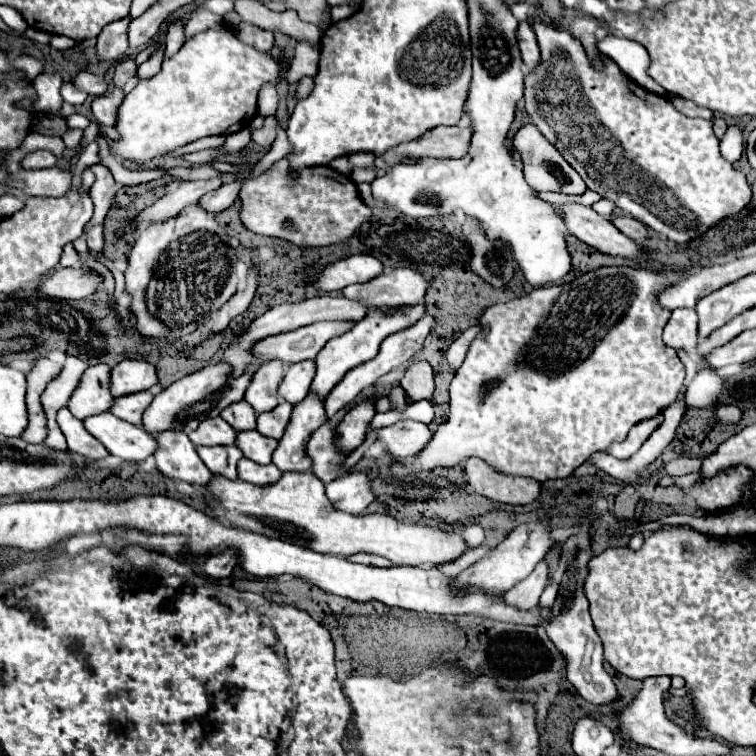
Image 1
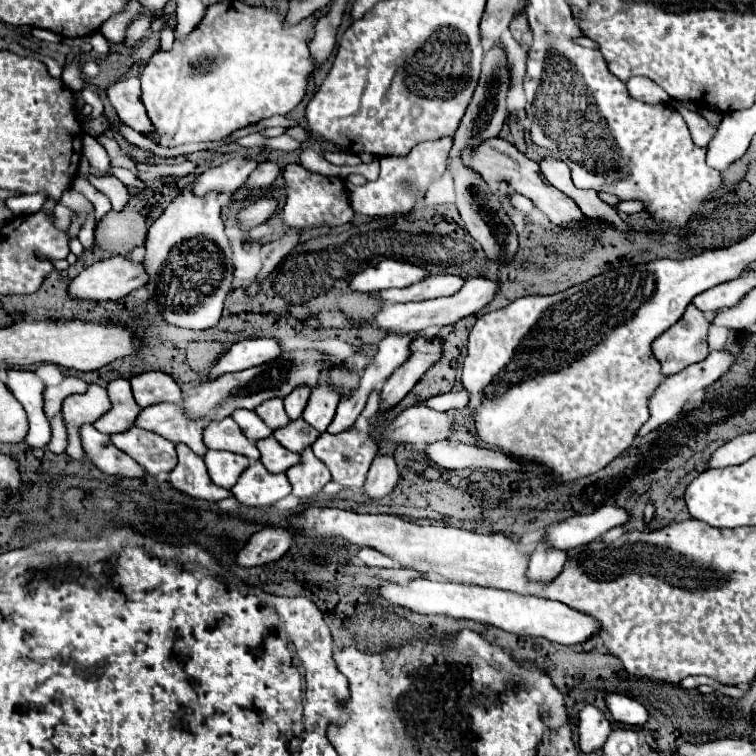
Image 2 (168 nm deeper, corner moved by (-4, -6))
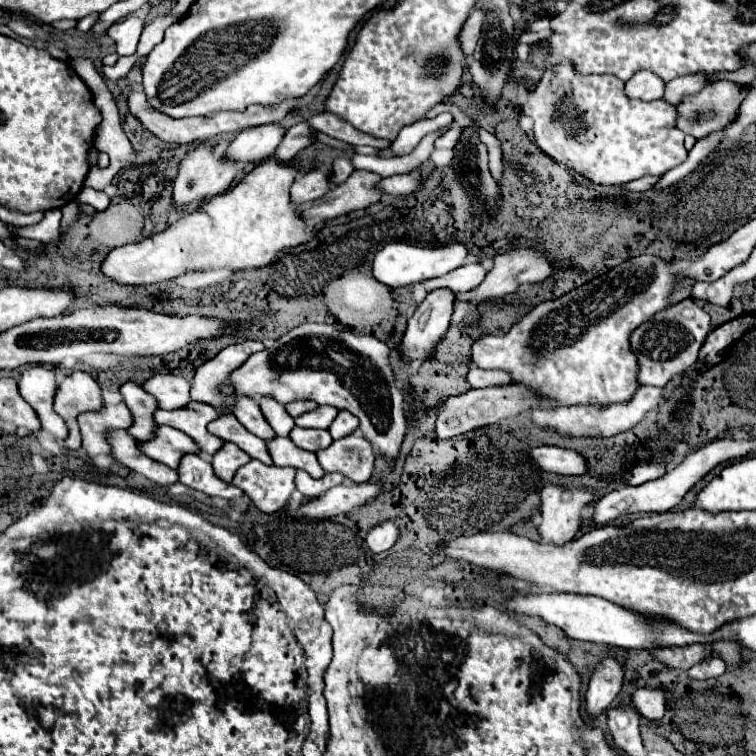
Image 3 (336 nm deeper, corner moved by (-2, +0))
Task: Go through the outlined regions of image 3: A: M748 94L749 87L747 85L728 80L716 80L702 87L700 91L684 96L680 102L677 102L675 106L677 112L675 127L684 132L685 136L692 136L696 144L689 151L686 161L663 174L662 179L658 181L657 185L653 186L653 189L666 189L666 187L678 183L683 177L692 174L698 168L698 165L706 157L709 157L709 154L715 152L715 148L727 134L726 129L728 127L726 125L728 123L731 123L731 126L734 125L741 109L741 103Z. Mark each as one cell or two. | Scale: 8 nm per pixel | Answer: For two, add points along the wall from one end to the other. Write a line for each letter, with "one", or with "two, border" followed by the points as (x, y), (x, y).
A: two, border (725, 130), (718, 129), (696, 141)

